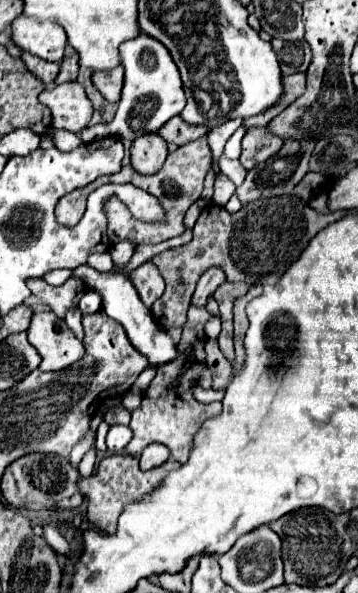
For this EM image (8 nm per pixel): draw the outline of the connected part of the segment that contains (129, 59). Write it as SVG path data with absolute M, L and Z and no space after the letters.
M140 30L136 38L120 44L120 60L126 70L126 76L116 116L108 124L96 124L84 128L80 134L84 142L94 142L96 138L106 136L114 136L118 140L134 140L134 136L138 136L138 130L156 132L164 122L178 116L186 106L180 72L176 70L176 64L172 62L168 48L156 42L156 38L150 38L148 34L144 34L144 30Z

